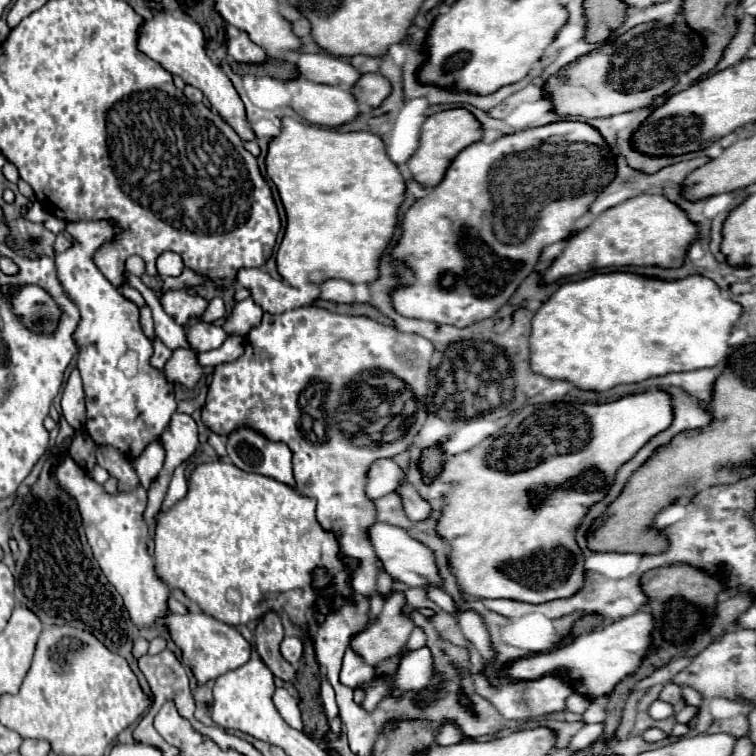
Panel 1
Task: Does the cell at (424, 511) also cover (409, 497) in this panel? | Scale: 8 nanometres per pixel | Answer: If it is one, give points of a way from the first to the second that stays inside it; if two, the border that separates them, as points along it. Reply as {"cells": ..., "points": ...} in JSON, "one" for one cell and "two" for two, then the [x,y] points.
{"cells":"one","points":[[416,503]]}

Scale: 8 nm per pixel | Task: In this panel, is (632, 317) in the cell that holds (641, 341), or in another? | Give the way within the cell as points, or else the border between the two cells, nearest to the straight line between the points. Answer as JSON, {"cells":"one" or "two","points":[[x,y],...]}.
{"cells":"one","points":[[638,334]]}

